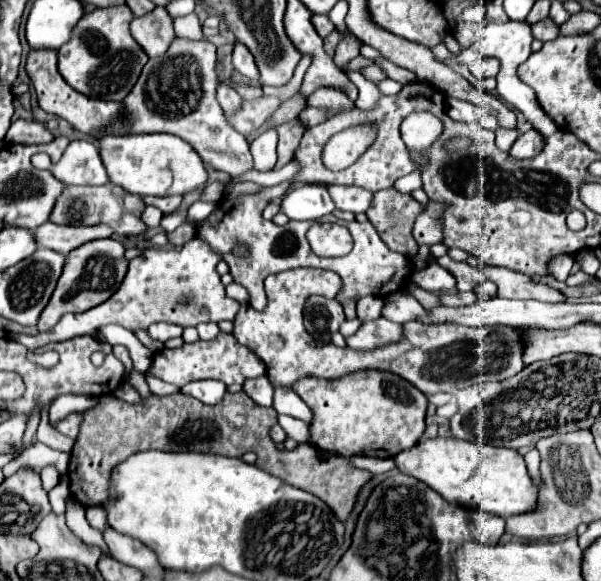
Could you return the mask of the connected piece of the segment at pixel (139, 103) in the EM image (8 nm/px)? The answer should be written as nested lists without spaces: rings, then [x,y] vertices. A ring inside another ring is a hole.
[[[173,39],[167,53],[159,59],[149,59],[139,81],[123,99],[131,111],[133,129],[125,133],[171,133],[195,147],[205,163],[241,177],[253,169],[253,157],[247,139],[225,119],[215,99],[215,45],[209,41]]]

